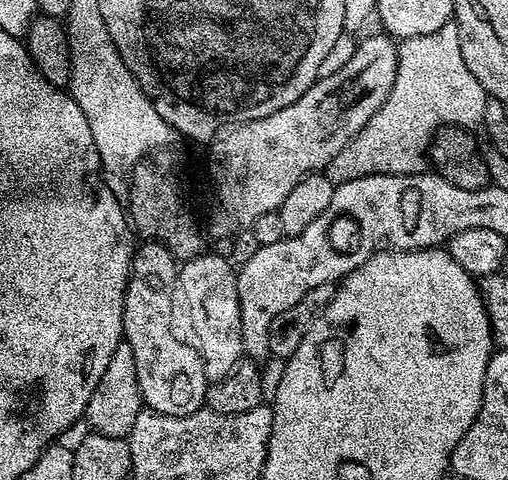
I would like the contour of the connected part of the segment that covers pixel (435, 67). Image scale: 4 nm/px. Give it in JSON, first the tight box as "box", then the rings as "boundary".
{"box":[326,21,489,186],"boundary":[[[455,21],[447,22],[429,36],[403,39],[397,45],[397,54],[398,72],[394,88],[383,102],[382,108],[326,168],[327,179],[335,186],[345,183],[346,180],[360,179],[364,175],[421,173],[428,160],[431,137],[442,126],[461,126],[467,130],[474,130],[474,127],[477,129],[483,125],[489,97],[477,77],[466,66]]]}

